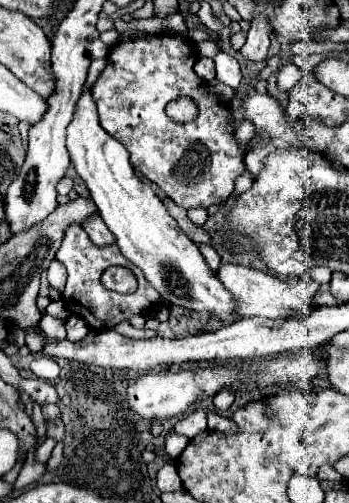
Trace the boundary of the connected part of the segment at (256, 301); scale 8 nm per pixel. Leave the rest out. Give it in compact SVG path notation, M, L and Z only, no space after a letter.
M223 265L217 273L223 287L235 297L237 315L239 317L265 317L265 319L279 319L279 317L307 317L313 311L313 305L303 301L289 283L277 279L275 275L267 275L263 271L241 267L241 265Z

